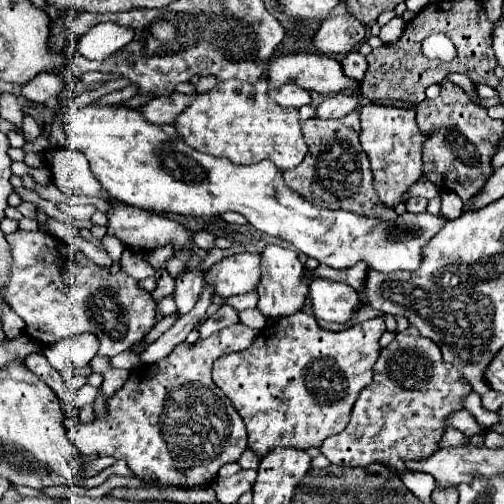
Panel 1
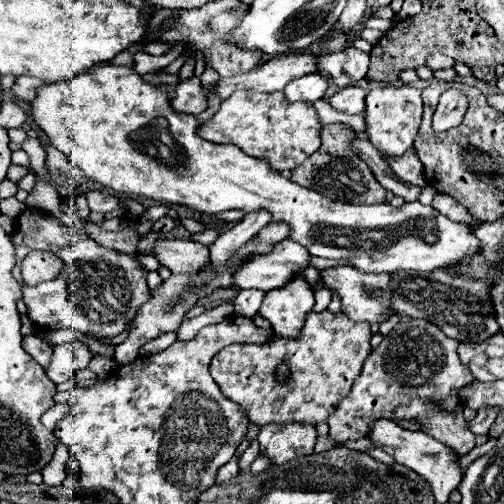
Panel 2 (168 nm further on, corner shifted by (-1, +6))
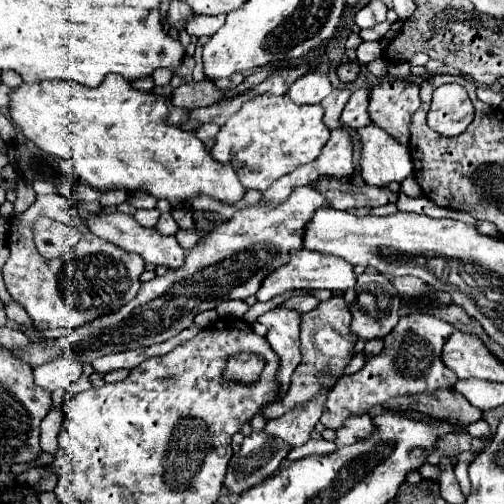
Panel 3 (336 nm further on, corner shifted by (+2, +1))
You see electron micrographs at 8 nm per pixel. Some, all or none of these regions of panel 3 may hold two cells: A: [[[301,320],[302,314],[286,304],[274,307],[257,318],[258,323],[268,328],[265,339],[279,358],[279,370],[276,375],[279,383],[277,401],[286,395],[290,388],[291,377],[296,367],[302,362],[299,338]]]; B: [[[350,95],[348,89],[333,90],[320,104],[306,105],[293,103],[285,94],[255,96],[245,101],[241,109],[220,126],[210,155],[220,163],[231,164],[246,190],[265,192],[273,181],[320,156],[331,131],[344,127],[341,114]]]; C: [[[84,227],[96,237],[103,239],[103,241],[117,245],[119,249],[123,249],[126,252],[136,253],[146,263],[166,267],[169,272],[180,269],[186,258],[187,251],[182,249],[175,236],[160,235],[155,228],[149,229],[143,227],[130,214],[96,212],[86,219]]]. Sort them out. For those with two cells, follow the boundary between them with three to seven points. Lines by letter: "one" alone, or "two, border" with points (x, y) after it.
A: one
B: two, border (320, 104), (323, 110), (322, 121), (330, 132)
C: one

